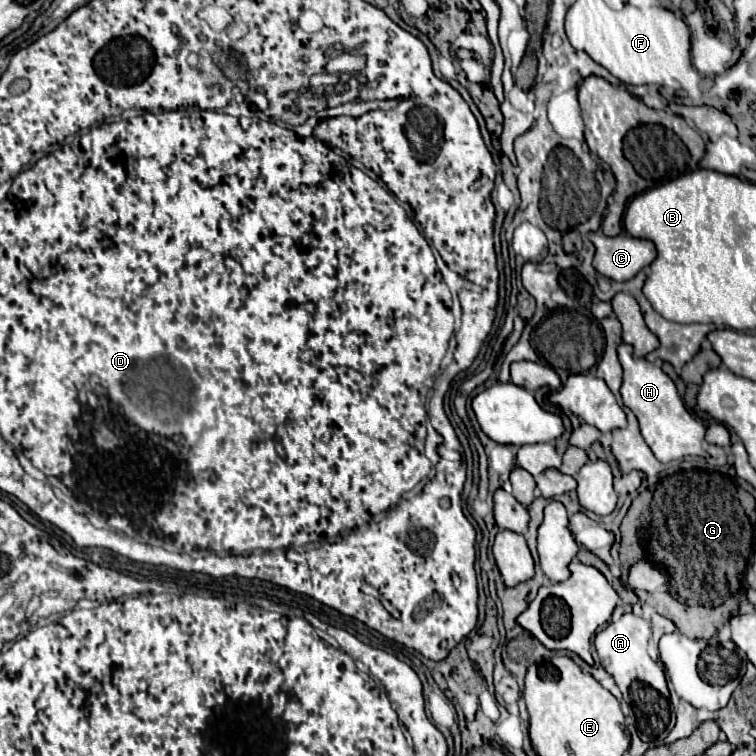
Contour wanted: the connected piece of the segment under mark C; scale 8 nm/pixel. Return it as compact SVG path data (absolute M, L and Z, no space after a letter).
M590 232L590 242L596 246L596 254L594 254L594 268L610 278L610 280L618 280L618 282L626 282L626 280L632 280L642 268L650 266L656 258L656 248L650 240L640 240L640 238L634 238L630 234L620 234L620 236L606 236L604 232Z

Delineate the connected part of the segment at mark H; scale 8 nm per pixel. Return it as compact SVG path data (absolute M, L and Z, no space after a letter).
M630 344L618 346L618 358L624 368L624 382L620 388L624 404L636 414L640 422L640 432L650 446L652 454L660 462L672 462L684 456L706 456L702 446L704 440L703 422L686 410L681 396L676 392L674 382L664 374L664 370L646 358L634 358Z

